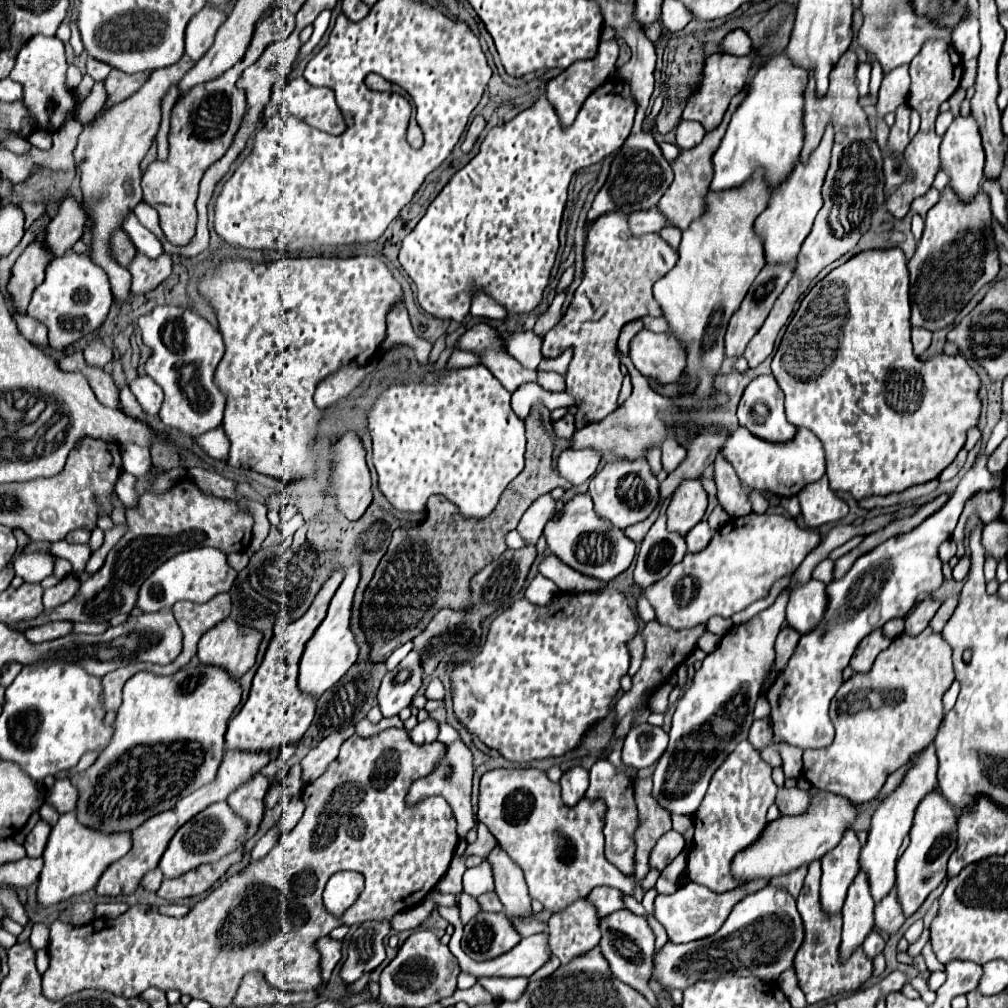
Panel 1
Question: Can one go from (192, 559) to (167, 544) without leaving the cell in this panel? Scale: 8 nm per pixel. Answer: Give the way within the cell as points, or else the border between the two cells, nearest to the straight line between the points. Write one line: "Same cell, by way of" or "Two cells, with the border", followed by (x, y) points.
Two cells, with the border (136, 606), (141, 584), (163, 562), (172, 558), (175, 554), (198, 547), (213, 547), (218, 548), (227, 555)

